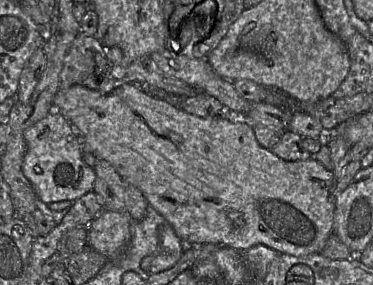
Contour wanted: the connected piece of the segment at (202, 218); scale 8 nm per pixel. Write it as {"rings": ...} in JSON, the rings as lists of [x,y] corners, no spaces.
{"rings":[[[108,79],[102,88],[92,90],[82,85],[72,85],[58,90],[53,100],[53,109],[59,112],[74,128],[81,141],[83,151],[92,152],[99,160],[109,162],[124,179],[134,185],[145,197],[147,203],[156,210],[174,229],[176,235],[186,245],[214,244],[227,246],[238,251],[245,251],[261,244],[276,250],[279,254],[306,256],[320,253],[328,238],[334,232],[335,175],[326,169],[315,157],[301,161],[286,161],[274,153],[272,149],[263,147],[255,137],[253,126],[239,116],[220,114],[214,117],[198,117],[179,108],[177,104],[169,104],[164,100],[152,97],[135,83]]]}

